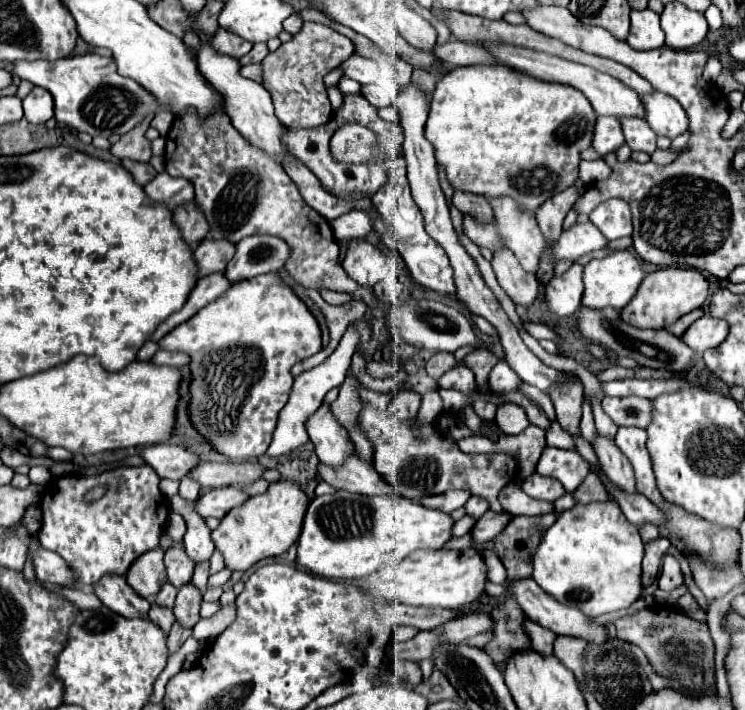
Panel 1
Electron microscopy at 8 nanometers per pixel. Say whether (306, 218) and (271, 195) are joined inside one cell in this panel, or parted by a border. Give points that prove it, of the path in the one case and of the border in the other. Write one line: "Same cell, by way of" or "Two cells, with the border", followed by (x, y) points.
Same cell, by way of (288, 208)

